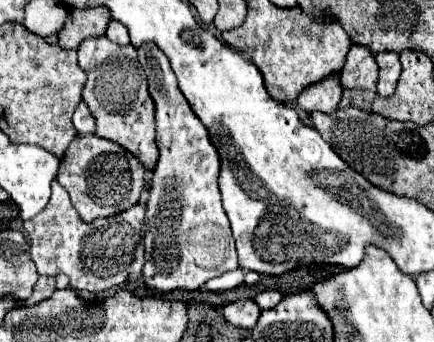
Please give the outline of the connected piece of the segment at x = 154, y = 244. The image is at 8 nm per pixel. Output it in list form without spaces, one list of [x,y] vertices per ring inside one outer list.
[[[144,43],[144,47],[138,49],[138,59],[148,75],[150,95],[156,103],[156,143],[160,149],[144,219],[146,263],[142,279],[154,293],[170,293],[176,289],[194,291],[208,279],[238,267],[230,223],[222,209],[218,189],[220,159],[208,139],[206,127],[180,93],[168,57],[156,49],[154,43]]]

